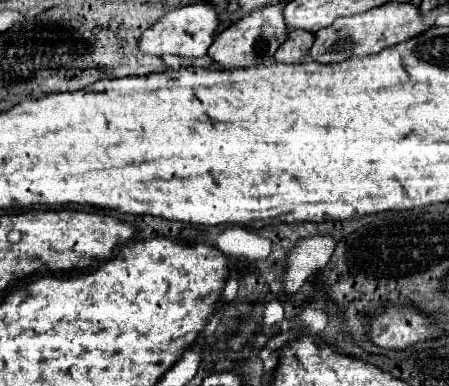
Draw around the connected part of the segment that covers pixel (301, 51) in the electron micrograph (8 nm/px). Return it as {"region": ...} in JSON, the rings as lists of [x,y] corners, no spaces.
{"region":[[[291,31],[289,39],[277,49],[275,59],[279,63],[299,63],[301,57],[311,49],[311,43],[315,41],[315,33],[307,31]]]}

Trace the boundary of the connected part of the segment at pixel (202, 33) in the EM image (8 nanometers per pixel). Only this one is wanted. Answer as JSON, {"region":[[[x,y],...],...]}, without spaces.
{"region":[[[197,1],[175,11],[169,11],[141,37],[141,51],[147,55],[179,55],[179,57],[203,57],[213,43],[215,29],[219,25],[215,5],[209,1]]]}

